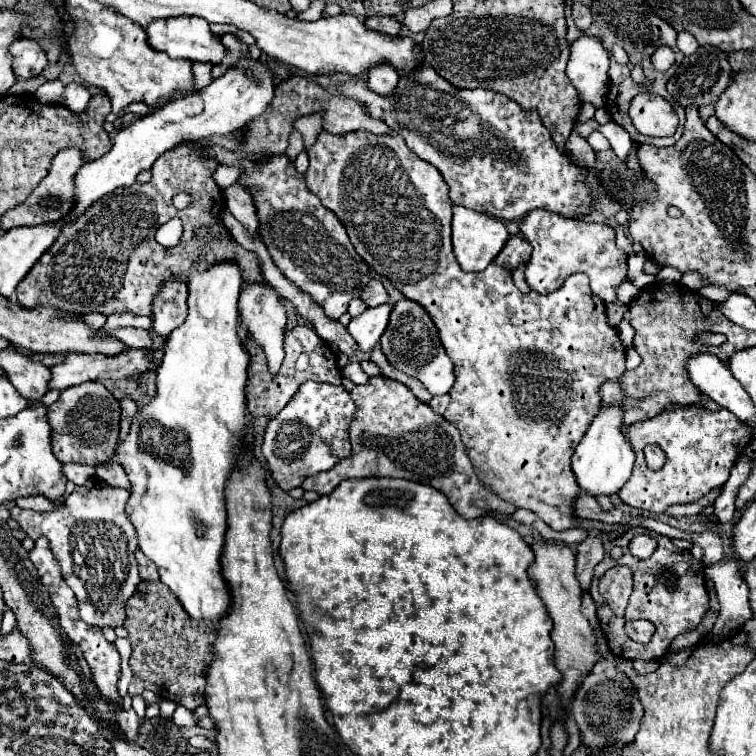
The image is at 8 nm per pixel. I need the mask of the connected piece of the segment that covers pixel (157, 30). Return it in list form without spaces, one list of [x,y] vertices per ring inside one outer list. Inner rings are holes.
[[[168,17],[168,19],[152,19],[146,27],[148,33],[148,43],[158,49],[168,53],[172,59],[188,59],[188,61],[210,61],[210,63],[220,63],[224,59],[224,45],[214,39],[208,23],[202,17]]]

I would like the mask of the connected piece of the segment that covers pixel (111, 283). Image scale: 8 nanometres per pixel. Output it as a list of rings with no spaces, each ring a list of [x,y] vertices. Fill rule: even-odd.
[[[208,137],[200,145],[180,145],[180,147],[172,149],[170,153],[164,153],[154,163],[152,179],[148,183],[134,183],[134,187],[114,191],[114,195],[106,195],[106,199],[102,199],[102,203],[96,203],[96,207],[90,213],[82,215],[82,219],[78,219],[78,223],[70,223],[70,227],[66,227],[66,231],[62,231],[62,235],[58,237],[58,243],[54,243],[54,247],[50,247],[50,251],[46,251],[46,255],[42,255],[42,259],[38,259],[38,263],[34,265],[30,275],[26,275],[26,279],[18,285],[18,291],[16,291],[18,303],[24,307],[52,305],[62,311],[78,313],[78,315],[82,315],[82,313],[110,315],[110,313],[118,313],[118,311],[150,315],[152,297],[156,295],[160,283],[164,279],[172,279],[172,277],[180,277],[182,281],[188,281],[192,261],[198,263],[199,271],[203,271],[208,265],[232,259],[240,265],[244,281],[258,281],[258,283],[264,281],[256,255],[242,249],[242,246],[228,235],[227,228],[220,219],[220,213],[224,209],[222,189],[212,179],[212,171],[218,167],[218,163],[216,163],[216,159],[210,159],[200,153],[200,147],[208,145],[208,143],[220,143],[222,147],[234,147],[234,143],[230,143],[228,137]],[[178,193],[188,193],[192,197],[190,207],[186,207],[184,211],[176,211],[172,205],[172,197]],[[172,217],[182,219],[184,235],[176,247],[166,249],[154,239],[154,235],[156,235],[158,227],[164,225],[166,221],[170,221]],[[200,225],[208,225],[208,227],[212,227],[212,232],[216,232],[212,233],[214,239],[208,243],[206,249],[200,243],[194,243],[194,229]]]

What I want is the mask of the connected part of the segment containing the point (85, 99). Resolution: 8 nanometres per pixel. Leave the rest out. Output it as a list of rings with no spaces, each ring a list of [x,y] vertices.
[[[70,83],[70,85],[66,85],[66,89],[64,89],[64,93],[62,93],[62,103],[64,103],[64,107],[68,107],[72,113],[76,113],[76,115],[80,115],[80,113],[84,113],[86,111],[86,107],[88,107],[88,103],[90,103],[90,91],[86,89],[86,87],[82,87],[82,85],[76,85],[76,83]]]

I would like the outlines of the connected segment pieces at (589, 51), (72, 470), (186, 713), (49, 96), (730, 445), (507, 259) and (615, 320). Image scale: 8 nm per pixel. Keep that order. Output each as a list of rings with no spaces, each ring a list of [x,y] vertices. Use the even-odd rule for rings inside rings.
[[[580,37],[570,49],[572,53],[566,67],[568,79],[584,103],[602,107],[608,93],[608,55],[602,43],[594,37]]]
[[[66,463],[64,465],[64,475],[70,481],[74,481],[76,485],[86,483],[94,473],[96,473],[96,469],[94,467],[88,467],[88,465],[78,465],[78,463]]]
[[[178,705],[174,711],[174,722],[178,726],[197,726],[197,721],[195,720],[193,712],[182,705]]]
[[[50,81],[50,83],[44,83],[38,91],[36,91],[36,97],[42,101],[42,103],[52,103],[56,99],[56,95],[60,93],[62,89],[62,83],[60,81]]]
[[[698,405],[666,409],[652,419],[630,425],[626,435],[630,435],[630,441],[634,443],[636,463],[632,477],[618,495],[626,505],[654,513],[664,513],[672,505],[696,503],[712,489],[722,487],[728,481],[730,469],[738,455],[752,441],[750,429],[744,427],[744,423],[738,421],[728,409],[712,413]],[[648,443],[660,445],[666,453],[666,465],[660,471],[650,471],[646,467],[644,447]]]
[[[512,235],[494,261],[504,269],[514,271],[518,265],[526,265],[530,261],[530,251],[532,247],[522,239],[522,235]]]
[[[616,303],[606,305],[606,317],[608,317],[608,323],[610,323],[612,327],[618,327],[618,323],[620,323],[622,317],[624,317],[624,307],[620,307],[620,305],[616,305]]]

